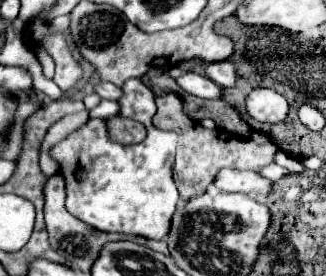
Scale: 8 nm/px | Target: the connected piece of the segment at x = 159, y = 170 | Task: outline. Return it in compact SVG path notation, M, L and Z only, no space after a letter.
M129 79L123 85L119 115L143 123L147 137L137 145L121 145L107 135L107 119L89 119L51 147L49 153L59 163L60 174L65 176L65 206L71 215L95 229L163 239L179 201L179 191L171 175L177 135L153 125L155 95L139 79Z

